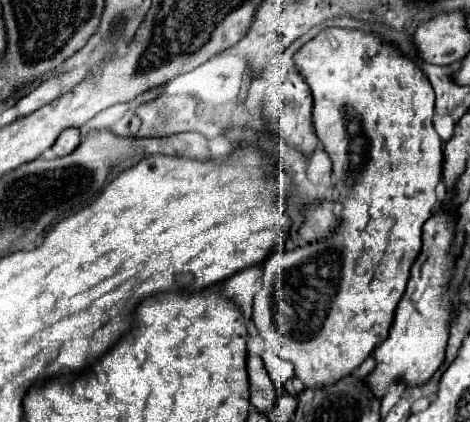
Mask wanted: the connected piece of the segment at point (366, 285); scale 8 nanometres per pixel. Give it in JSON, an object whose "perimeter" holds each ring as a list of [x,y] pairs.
{"perimeter":[[[326,28],[322,30],[314,40],[304,44],[296,56],[294,56],[296,66],[302,70],[308,86],[312,88],[314,96],[314,126],[316,134],[322,142],[322,150],[332,158],[332,170],[336,178],[336,200],[342,204],[342,218],[340,224],[324,238],[298,246],[294,250],[282,250],[272,254],[264,264],[262,264],[262,282],[260,290],[254,296],[254,324],[260,330],[262,338],[266,340],[266,348],[274,350],[282,360],[288,360],[294,364],[294,376],[300,378],[308,388],[316,386],[330,386],[338,382],[340,378],[352,374],[354,368],[358,368],[378,346],[388,338],[388,330],[394,320],[394,310],[406,290],[406,282],[410,278],[410,268],[414,260],[418,258],[422,250],[422,226],[432,214],[432,206],[436,204],[436,186],[440,182],[440,172],[442,172],[442,142],[438,140],[438,134],[432,126],[432,116],[434,116],[434,90],[422,70],[402,56],[398,48],[392,44],[382,42],[378,36],[366,34],[362,30],[344,30],[344,28]]]}

